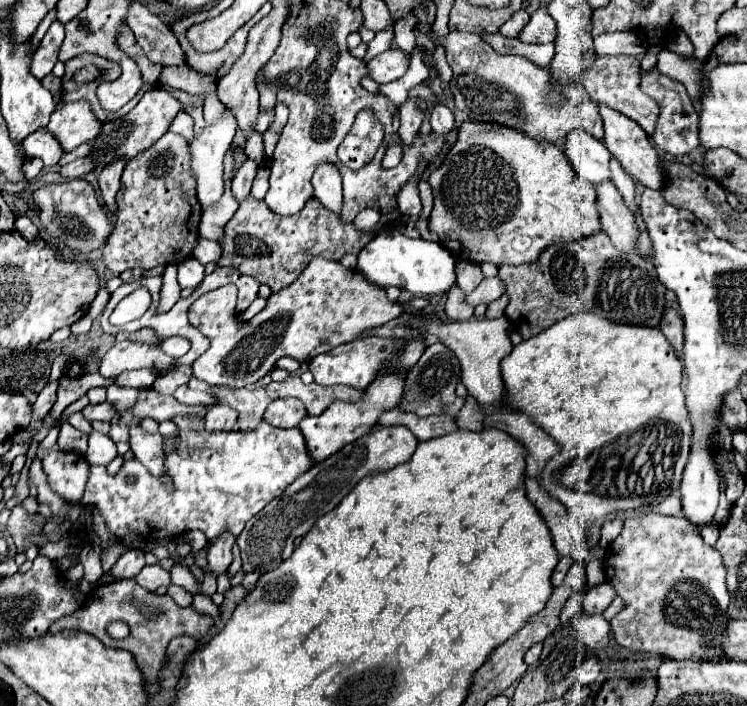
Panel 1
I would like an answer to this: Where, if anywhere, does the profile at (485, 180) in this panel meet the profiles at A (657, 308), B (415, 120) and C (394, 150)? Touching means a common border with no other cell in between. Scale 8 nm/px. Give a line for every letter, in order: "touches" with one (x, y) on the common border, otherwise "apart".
A: touches (550, 246)
B: apart
C: apart

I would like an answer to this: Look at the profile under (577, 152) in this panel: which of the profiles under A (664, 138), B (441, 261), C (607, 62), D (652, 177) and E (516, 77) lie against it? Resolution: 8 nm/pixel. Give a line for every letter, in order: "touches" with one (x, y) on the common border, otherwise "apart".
A: apart
B: apart
C: apart
D: touches (607, 149)
E: touches (583, 130)

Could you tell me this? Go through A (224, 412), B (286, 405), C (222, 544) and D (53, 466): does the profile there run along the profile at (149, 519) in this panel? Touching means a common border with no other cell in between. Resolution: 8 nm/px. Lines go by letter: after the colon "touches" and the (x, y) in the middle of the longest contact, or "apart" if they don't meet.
A: touches (219, 430)
B: touches (278, 427)
C: touches (226, 532)
D: touches (86, 483)

